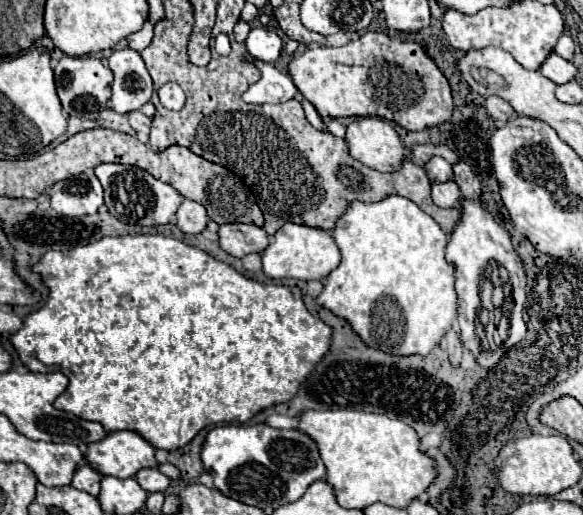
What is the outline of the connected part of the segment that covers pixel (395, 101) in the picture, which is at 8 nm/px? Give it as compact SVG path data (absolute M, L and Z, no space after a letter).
M366 32L346 46L314 46L294 56L290 76L300 94L314 104L318 114L332 118L378 116L416 132L438 126L452 116L450 84L418 42Z

